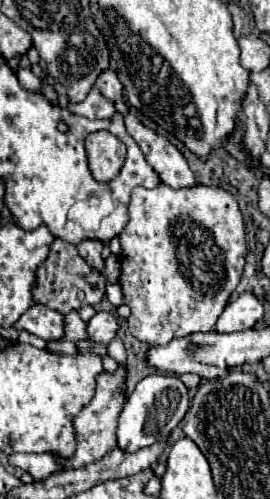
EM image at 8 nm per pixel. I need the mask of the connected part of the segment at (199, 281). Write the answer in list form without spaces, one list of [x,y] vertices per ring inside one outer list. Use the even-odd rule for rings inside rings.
[[[158,184],[156,188],[134,188],[128,206],[128,224],[120,232],[120,278],[124,304],[130,306],[128,328],[138,338],[152,346],[166,346],[172,338],[192,332],[214,330],[222,306],[236,290],[246,254],[244,220],[236,198],[220,186],[196,184],[192,188],[170,188]]]

